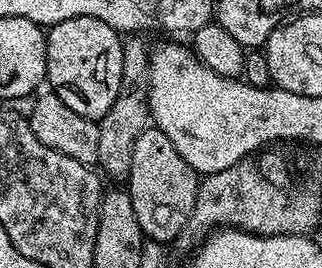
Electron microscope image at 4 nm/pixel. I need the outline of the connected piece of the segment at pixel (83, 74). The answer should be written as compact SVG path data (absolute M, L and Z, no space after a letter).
M71 17L67 21L59 21L48 28L45 44L47 45L47 69L45 78L52 94L69 106L79 117L99 121L115 105L115 97L119 97L119 85L123 77L123 39L111 25L99 21L95 17Z

